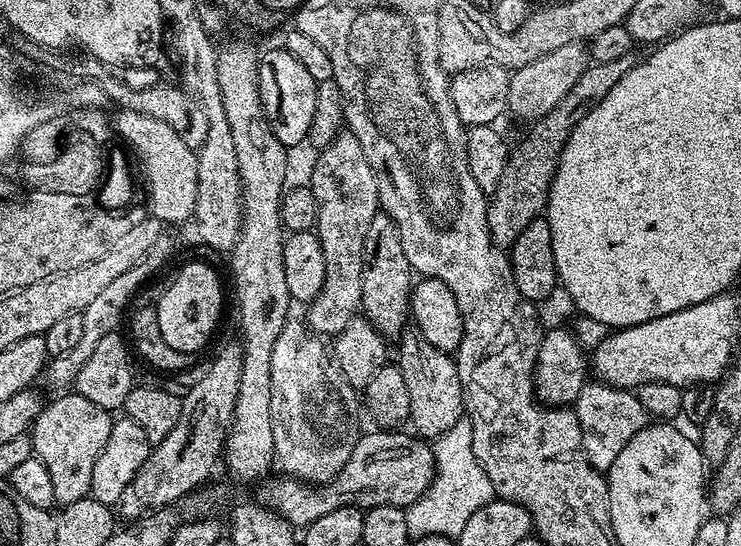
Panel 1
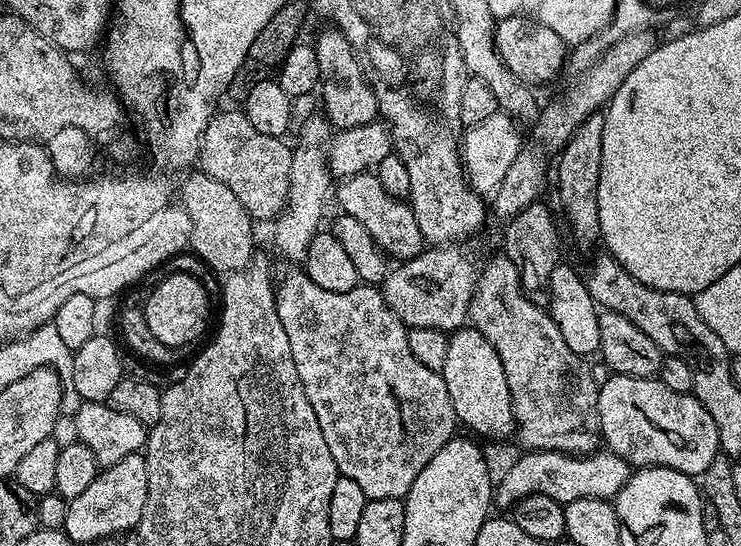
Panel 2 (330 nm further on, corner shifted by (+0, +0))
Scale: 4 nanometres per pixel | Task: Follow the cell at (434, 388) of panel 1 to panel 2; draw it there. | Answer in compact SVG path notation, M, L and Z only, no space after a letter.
M375 171L359 172L353 176L343 177L335 185L334 200L340 203L339 211L350 218L358 218L362 226L370 233L370 238L378 242L385 256L396 262L412 260L426 247L422 230L418 230L418 218L414 218L414 210L407 199L392 196Z

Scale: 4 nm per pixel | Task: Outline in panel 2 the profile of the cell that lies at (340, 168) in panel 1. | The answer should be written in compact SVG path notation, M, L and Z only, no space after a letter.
M328 26L328 29L314 40L314 47L318 54L320 71L318 96L322 101L323 115L328 117L333 129L353 128L373 123L378 116L376 94L362 67L360 57L356 55L347 38L340 33L339 28Z

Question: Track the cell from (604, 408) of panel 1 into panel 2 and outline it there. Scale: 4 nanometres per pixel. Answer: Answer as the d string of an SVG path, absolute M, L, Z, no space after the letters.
M615 374L607 377L609 380L599 385L600 393L598 394L598 414L600 415L600 434L603 443L606 445L607 451L618 454L618 458L622 458L633 469L641 468L669 468L670 470L678 470L682 474L693 478L703 477L706 466L710 466L710 462L714 462L716 456L721 455L720 439L718 438L718 426L714 426L714 418L710 418L710 414L706 410L706 406L702 406L702 402L698 402L696 397L686 392L675 392L670 390L670 386L666 386L659 378L634 378L633 376L617 376Z

